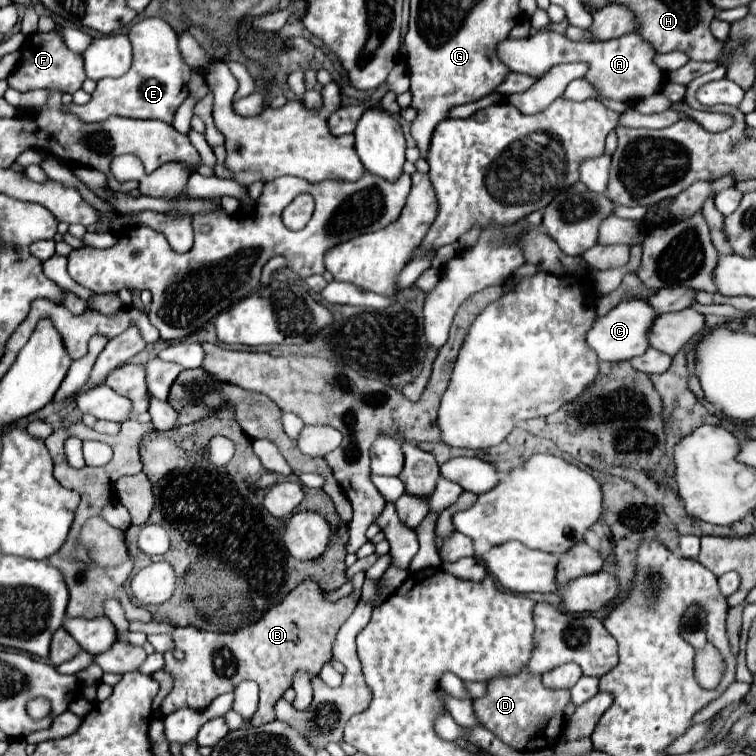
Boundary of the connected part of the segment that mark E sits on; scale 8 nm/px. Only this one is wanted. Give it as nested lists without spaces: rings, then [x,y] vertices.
[[[144,19],[130,25],[128,39],[132,41],[134,59],[132,67],[126,75],[118,79],[100,79],[92,101],[88,105],[66,105],[74,115],[82,121],[104,121],[112,115],[118,117],[132,117],[132,119],[158,119],[164,123],[172,123],[176,109],[188,97],[186,81],[190,77],[190,67],[182,61],[178,51],[178,37],[172,27],[162,19]]]

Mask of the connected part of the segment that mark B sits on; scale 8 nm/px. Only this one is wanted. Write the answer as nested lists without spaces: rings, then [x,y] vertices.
[[[304,581],[298,587],[294,587],[278,605],[270,607],[262,617],[236,633],[210,633],[200,631],[196,627],[176,627],[174,629],[174,651],[164,653],[164,671],[172,675],[174,687],[170,695],[162,701],[160,711],[164,715],[170,715],[178,709],[194,709],[204,711],[218,695],[233,692],[238,683],[242,681],[256,681],[260,685],[260,705],[256,711],[256,719],[252,719],[252,725],[264,725],[274,721],[274,703],[282,697],[286,689],[292,687],[294,675],[298,669],[316,669],[316,673],[322,669],[326,661],[332,659],[332,643],[340,629],[340,625],[348,619],[348,615],[354,611],[356,601],[352,597],[344,597],[338,603],[324,601],[324,591],[314,581]]]

